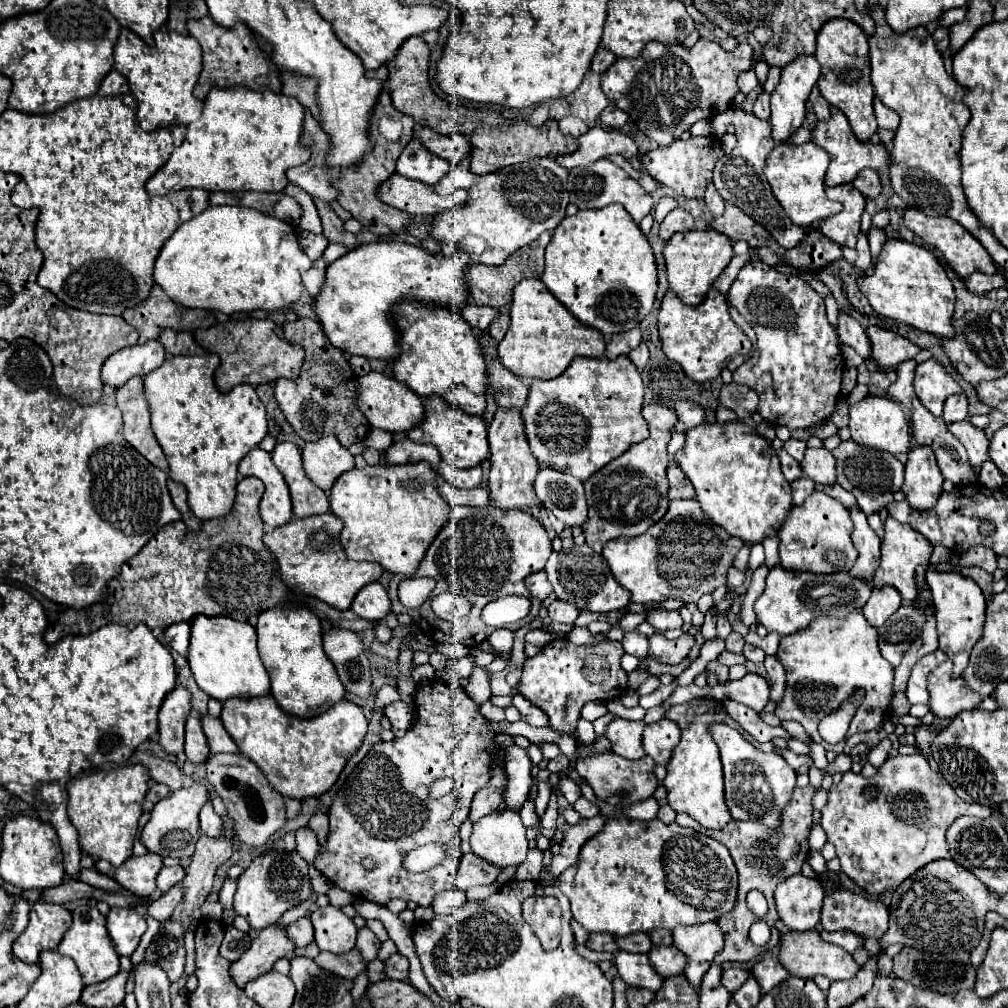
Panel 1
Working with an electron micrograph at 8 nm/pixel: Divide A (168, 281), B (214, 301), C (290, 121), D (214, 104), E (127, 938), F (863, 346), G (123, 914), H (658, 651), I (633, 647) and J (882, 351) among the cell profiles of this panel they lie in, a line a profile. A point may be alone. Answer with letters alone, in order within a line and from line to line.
A B
C D
E G
F
H
I
J

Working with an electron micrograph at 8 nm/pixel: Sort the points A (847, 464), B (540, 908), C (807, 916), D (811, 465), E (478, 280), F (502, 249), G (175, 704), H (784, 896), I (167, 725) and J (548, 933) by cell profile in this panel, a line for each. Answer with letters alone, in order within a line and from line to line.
A
B J
C H
D
E
F
G I

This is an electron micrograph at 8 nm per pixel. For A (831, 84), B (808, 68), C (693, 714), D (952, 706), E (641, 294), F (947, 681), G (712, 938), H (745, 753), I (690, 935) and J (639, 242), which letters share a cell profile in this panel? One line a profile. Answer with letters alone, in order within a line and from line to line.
A
B
C
D F
E J
G I
H

